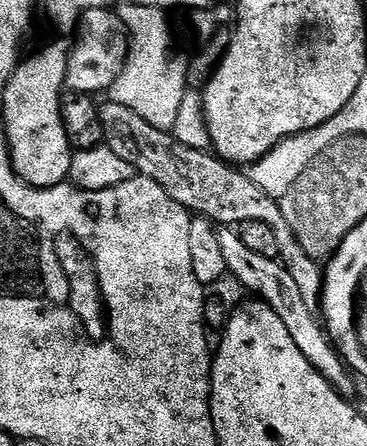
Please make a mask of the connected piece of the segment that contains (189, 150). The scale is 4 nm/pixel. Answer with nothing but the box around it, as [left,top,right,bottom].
[100,102,324,309]

